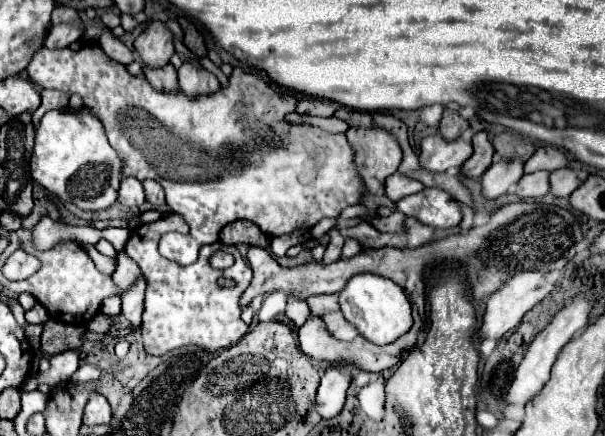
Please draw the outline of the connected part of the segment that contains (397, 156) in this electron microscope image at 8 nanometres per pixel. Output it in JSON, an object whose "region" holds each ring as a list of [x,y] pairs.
{"region":[[[351,127],[347,131],[347,139],[351,141],[351,145],[355,145],[355,163],[359,165],[359,175],[363,177],[369,193],[367,197],[361,199],[361,203],[365,207],[369,207],[369,215],[367,217],[375,217],[377,215],[377,209],[379,207],[395,207],[395,203],[391,203],[385,193],[383,193],[383,185],[385,185],[385,179],[389,175],[393,175],[397,171],[397,167],[401,165],[403,161],[403,151],[401,151],[401,145],[397,141],[397,137],[381,127],[371,127],[371,129],[361,129],[361,127]]]}

